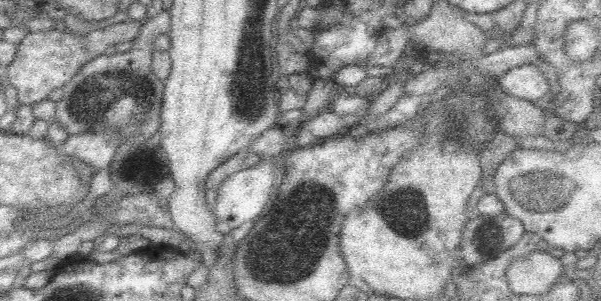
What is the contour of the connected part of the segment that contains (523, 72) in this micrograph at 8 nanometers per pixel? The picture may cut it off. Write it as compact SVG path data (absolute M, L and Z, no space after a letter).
M527 63L509 69L498 78L501 88L520 99L536 101L546 95L549 83L543 68L536 63Z

